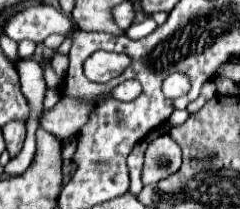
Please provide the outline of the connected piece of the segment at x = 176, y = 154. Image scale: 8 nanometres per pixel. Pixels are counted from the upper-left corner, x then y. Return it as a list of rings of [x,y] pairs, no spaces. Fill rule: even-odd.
[[[166,135],[166,141],[150,141],[144,157],[144,169],[142,169],[142,183],[158,183],[160,179],[170,177],[170,173],[176,173],[182,167],[182,149],[174,143],[170,135]]]

